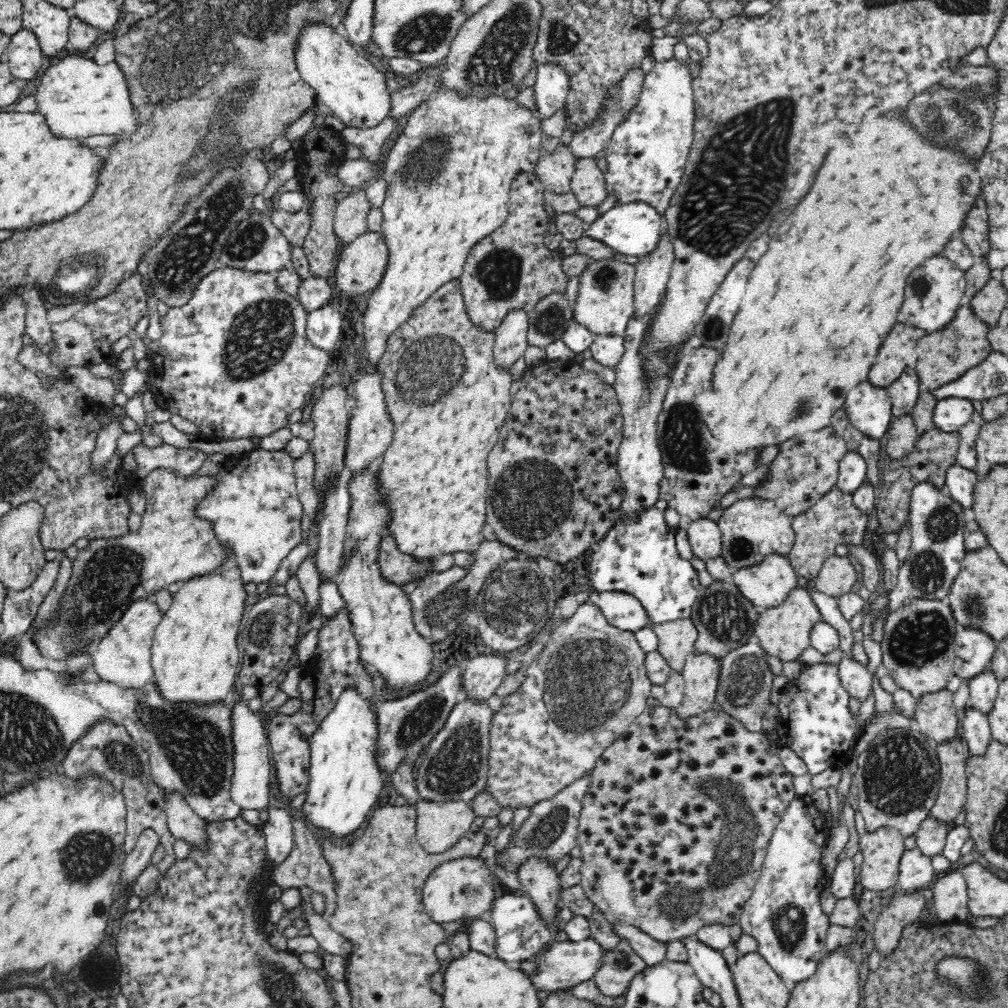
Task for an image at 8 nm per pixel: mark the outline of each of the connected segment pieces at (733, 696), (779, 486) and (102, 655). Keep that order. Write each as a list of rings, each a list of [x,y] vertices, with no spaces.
[[[752,635],[747,643],[740,645],[737,649],[732,649],[732,652],[725,654],[720,658],[720,676],[719,683],[717,686],[717,694],[715,695],[715,701],[720,703],[721,709],[727,712],[728,715],[733,716],[734,719],[740,721],[744,724],[748,730],[763,732],[762,720],[764,719],[764,714],[768,707],[770,706],[770,693],[772,691],[773,680],[775,675],[770,669],[770,664],[768,664],[768,658],[770,655],[764,651],[760,641],[756,635]]]
[[[831,426],[796,435],[780,444],[766,478],[754,487],[752,497],[773,500],[792,517],[802,514],[836,486],[839,462],[848,451],[845,440]]]
[[[151,598],[136,599],[131,602],[120,620],[108,629],[98,643],[88,648],[94,670],[102,680],[125,689],[142,688],[154,680],[154,668],[150,663],[152,640],[162,617],[163,613],[158,604]]]

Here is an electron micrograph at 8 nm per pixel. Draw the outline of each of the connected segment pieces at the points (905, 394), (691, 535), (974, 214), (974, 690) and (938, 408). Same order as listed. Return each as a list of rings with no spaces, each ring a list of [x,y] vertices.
[[[908,367],[890,386],[887,386],[894,416],[901,417],[912,412],[921,392],[919,384],[916,369]]]
[[[708,517],[692,521],[687,528],[688,541],[694,556],[703,561],[721,557],[722,531],[718,523]]]
[[[976,200],[972,212],[968,214],[968,222],[962,226],[957,235],[966,243],[971,253],[983,260],[990,252],[990,225],[988,225],[988,214],[984,200]]]
[[[990,664],[988,670],[980,672],[980,675],[969,679],[970,699],[968,705],[982,714],[988,715],[998,697],[999,681],[991,671]]]
[[[963,398],[938,400],[934,408],[933,421],[944,432],[959,432],[974,414],[972,401]]]

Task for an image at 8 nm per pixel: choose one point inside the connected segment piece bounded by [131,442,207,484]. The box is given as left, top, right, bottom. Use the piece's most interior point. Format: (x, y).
(186, 461)

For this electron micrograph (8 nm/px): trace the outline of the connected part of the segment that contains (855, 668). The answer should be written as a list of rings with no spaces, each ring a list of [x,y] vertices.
[[[844,655],[838,664],[838,674],[850,697],[863,703],[873,694],[872,673],[856,659]]]

